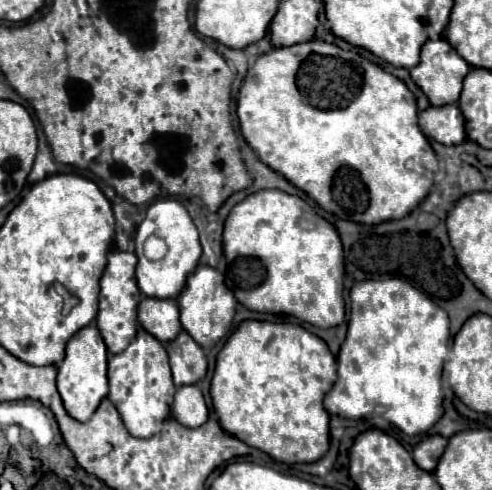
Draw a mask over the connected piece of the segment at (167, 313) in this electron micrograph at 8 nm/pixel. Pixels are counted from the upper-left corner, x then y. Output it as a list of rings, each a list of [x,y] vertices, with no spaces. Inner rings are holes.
[[[144,298],[138,306],[138,322],[160,342],[174,340],[182,330],[178,304],[172,298]]]

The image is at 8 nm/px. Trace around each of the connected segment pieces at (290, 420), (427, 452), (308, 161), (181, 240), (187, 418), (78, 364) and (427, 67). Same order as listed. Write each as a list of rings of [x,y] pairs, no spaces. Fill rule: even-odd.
[[[244,320],[234,332],[232,336],[226,340],[224,348],[220,350],[218,358],[216,358],[216,370],[214,370],[214,378],[211,380],[210,396],[212,398],[212,404],[214,404],[214,410],[216,410],[216,416],[222,424],[222,428],[226,432],[230,432],[232,436],[236,436],[238,440],[242,440],[244,444],[252,446],[252,448],[258,448],[262,452],[266,452],[268,456],[272,456],[274,460],[278,462],[284,462],[284,464],[298,464],[298,462],[316,462],[318,458],[322,458],[326,454],[326,444],[330,442],[330,434],[328,434],[328,422],[330,422],[330,414],[324,410],[322,406],[322,400],[324,400],[324,394],[332,388],[336,380],[336,358],[332,356],[332,352],[328,350],[326,342],[322,338],[318,338],[316,334],[308,332],[306,328],[302,328],[300,324],[290,324],[290,322],[262,322],[262,320]]]
[[[432,434],[432,436],[426,436],[416,448],[414,448],[414,460],[416,464],[422,468],[422,470],[428,470],[428,472],[434,472],[444,448],[446,448],[448,440],[440,434]]]
[[[310,40],[310,42],[294,44],[288,48],[272,48],[268,54],[262,54],[246,74],[246,80],[238,94],[236,112],[240,118],[240,132],[242,132],[244,140],[250,144],[250,148],[258,154],[258,158],[264,164],[268,164],[272,170],[282,174],[296,188],[304,190],[318,206],[322,206],[324,210],[328,210],[344,220],[354,220],[358,224],[380,224],[382,220],[396,220],[396,218],[410,214],[430,192],[430,186],[434,182],[434,172],[438,170],[436,154],[434,154],[428,138],[418,128],[416,98],[408,90],[408,86],[402,80],[398,80],[396,76],[382,70],[378,64],[366,60],[364,56],[360,56],[356,52],[344,52],[338,46],[328,44],[324,40]]]
[[[156,200],[146,210],[146,218],[138,226],[136,232],[136,256],[138,256],[138,272],[136,280],[140,290],[146,296],[174,296],[178,298],[178,292],[182,292],[182,284],[186,284],[186,276],[198,266],[202,254],[202,246],[198,240],[198,230],[188,216],[186,208],[178,200]],[[148,236],[158,236],[166,242],[168,254],[162,260],[148,260],[142,252],[142,244]]]
[[[190,384],[176,390],[172,404],[172,418],[188,428],[198,428],[208,420],[208,408],[198,386]]]
[[[94,324],[76,332],[66,344],[66,356],[58,366],[58,392],[62,396],[64,408],[76,420],[90,420],[102,398],[108,396],[108,380],[106,380],[106,344]]]
[[[428,40],[420,52],[420,64],[410,70],[432,106],[454,104],[462,92],[462,80],[470,66],[446,40]]]

